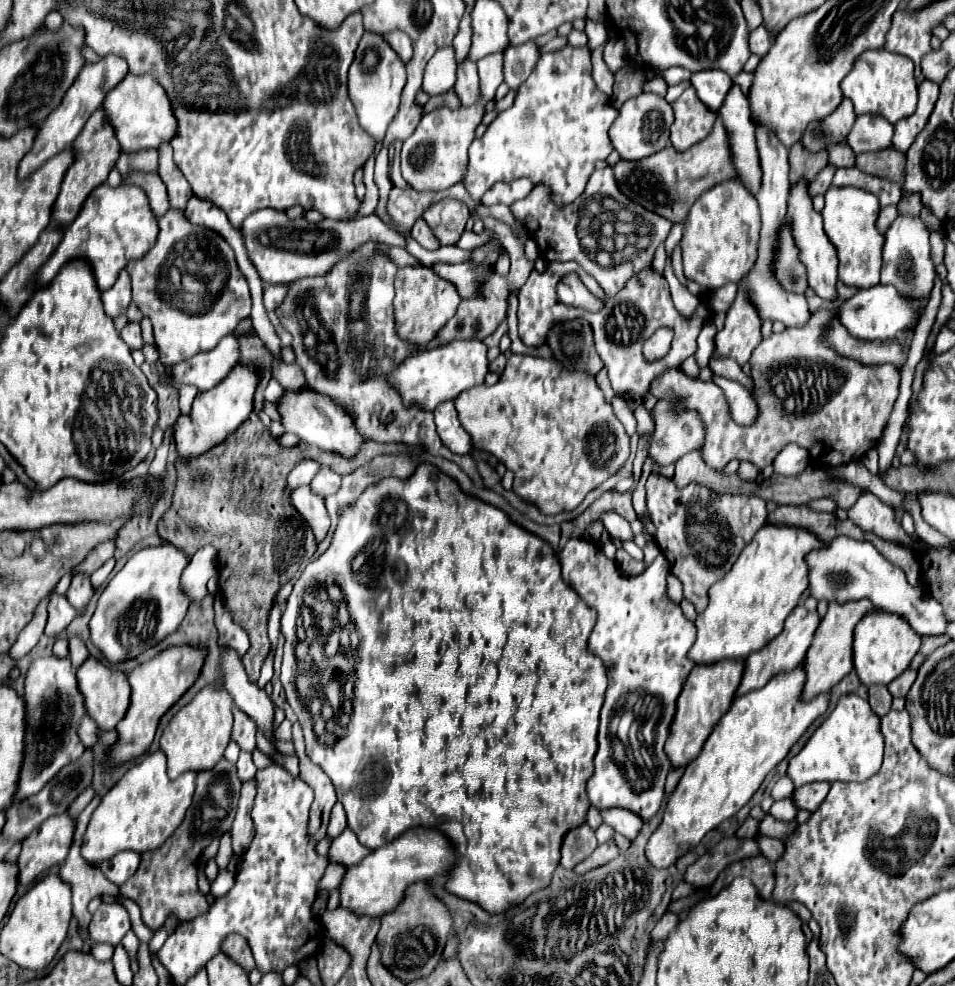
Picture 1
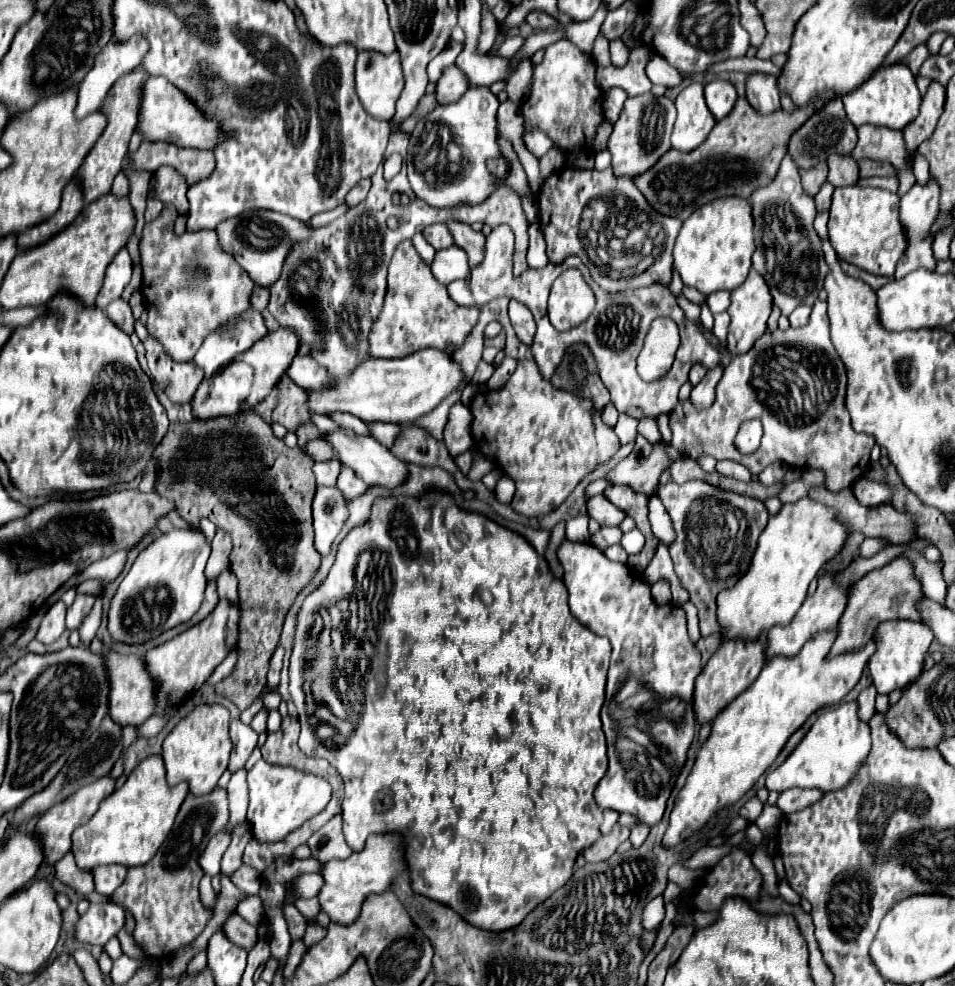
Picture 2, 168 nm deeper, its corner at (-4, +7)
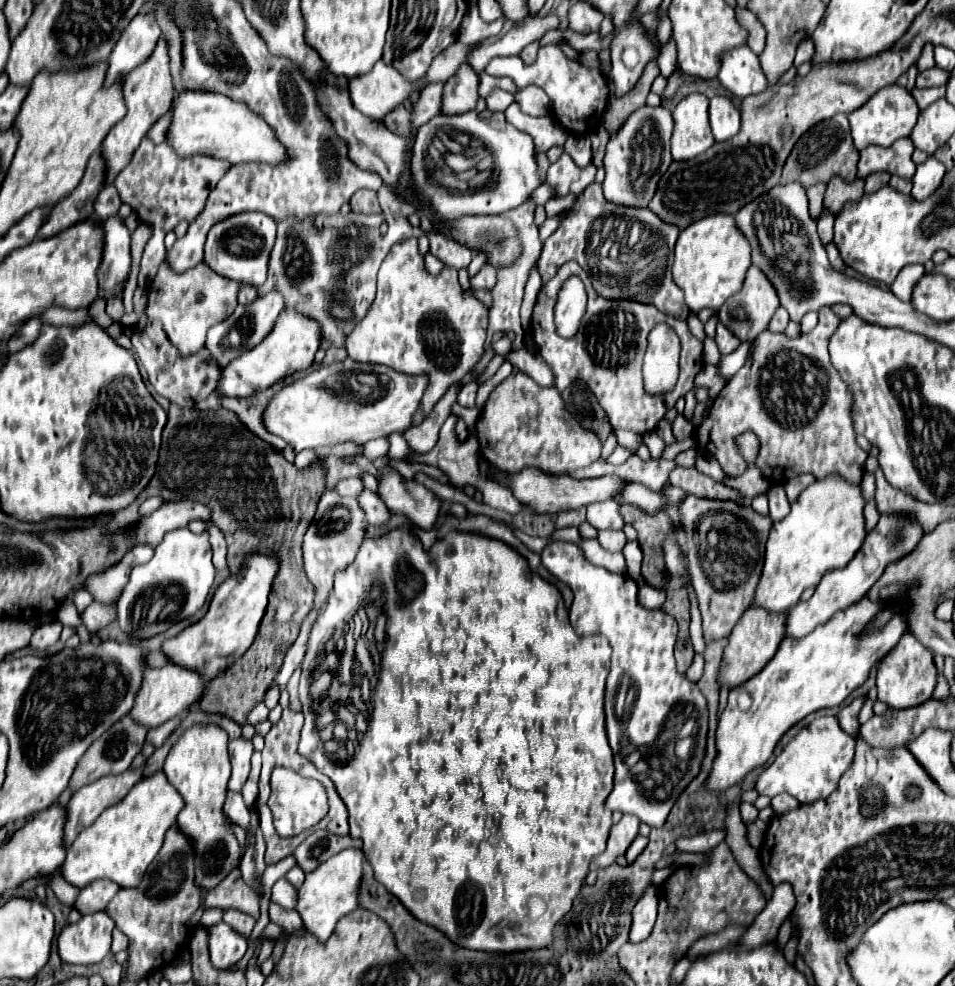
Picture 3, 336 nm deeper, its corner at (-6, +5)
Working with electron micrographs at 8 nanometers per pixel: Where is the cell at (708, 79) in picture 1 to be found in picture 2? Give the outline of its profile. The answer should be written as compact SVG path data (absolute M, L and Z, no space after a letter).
M711 80L709 84L705 84L705 100L717 120L725 118L731 112L735 98L735 86L729 80Z

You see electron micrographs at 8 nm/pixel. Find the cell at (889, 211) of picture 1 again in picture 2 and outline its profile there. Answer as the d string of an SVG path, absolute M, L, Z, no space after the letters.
M865 124L863 128L857 128L857 134L859 140L851 156L855 156L855 160L873 158L873 160L891 162L899 170L901 188L897 190L897 194L903 196L907 190L911 190L911 186L915 184L915 176L907 166L909 152L905 150L901 132L887 132L887 128L871 128L869 124Z

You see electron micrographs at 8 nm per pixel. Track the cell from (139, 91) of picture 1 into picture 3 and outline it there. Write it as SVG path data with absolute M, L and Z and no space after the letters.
M185 90L175 98L173 122L167 130L167 142L181 156L205 154L227 160L231 164L257 162L279 166L281 162L289 162L285 146L281 146L273 128L259 114L251 112L241 102L213 92Z

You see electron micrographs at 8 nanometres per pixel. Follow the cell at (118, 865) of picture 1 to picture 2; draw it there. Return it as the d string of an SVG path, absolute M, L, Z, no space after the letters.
M109 864L109 866L99 866L93 870L93 878L95 878L95 890L99 894L107 894L111 896L117 886L125 880L127 868L123 868L123 864Z

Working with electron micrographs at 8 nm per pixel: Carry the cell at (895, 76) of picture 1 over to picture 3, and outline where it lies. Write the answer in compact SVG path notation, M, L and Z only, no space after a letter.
M891 84L883 90L879 90L867 104L863 104L861 108L857 108L855 112L849 114L853 144L859 152L869 146L889 148L895 140L907 138L911 134L911 130L917 122L917 116L919 116L919 108L917 108L915 98L905 88Z

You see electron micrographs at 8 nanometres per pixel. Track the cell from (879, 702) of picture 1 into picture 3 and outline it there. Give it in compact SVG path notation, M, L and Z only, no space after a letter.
M855 698L851 704L847 704L845 708L841 708L841 710L839 710L839 714L837 714L837 720L839 720L841 730L845 730L845 732L847 732L847 734L851 734L851 736L859 730L857 714L859 714L861 706L863 706L863 698Z

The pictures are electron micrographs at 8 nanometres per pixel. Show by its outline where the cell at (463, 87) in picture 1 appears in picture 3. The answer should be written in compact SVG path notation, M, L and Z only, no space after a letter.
M431 84L421 90L419 100L413 104L411 134L417 134L417 130L423 124L427 124L431 118L441 114L441 92L443 92L443 84Z

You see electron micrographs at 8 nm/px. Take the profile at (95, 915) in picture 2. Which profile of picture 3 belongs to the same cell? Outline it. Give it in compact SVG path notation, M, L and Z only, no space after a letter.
M87 914L79 922L69 924L57 936L57 950L65 964L97 964L111 950L111 932L115 922L105 914Z

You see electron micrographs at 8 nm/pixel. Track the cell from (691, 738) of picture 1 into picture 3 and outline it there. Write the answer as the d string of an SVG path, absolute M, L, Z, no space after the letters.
M749 606L745 614L739 618L737 626L729 634L729 644L725 648L723 666L721 666L721 684L723 686L739 686L759 674L763 666L775 656L779 642L785 636L785 614L769 614L761 606Z

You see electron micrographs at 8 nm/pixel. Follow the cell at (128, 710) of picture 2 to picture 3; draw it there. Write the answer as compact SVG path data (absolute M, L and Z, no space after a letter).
M167 664L163 668L147 668L143 686L135 700L135 708L131 710L129 716L147 728L157 728L157 726L165 724L167 720L171 720L183 712L189 712L193 706L197 706L201 702L201 698L205 696L205 686L207 686L207 682L197 672L175 666L175 664Z

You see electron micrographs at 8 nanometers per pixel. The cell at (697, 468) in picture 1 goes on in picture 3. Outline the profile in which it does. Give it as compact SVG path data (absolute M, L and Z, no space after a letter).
M677 466L669 474L671 486L683 488L687 494L695 494L699 498L711 498L711 500L739 500L739 494L721 482L711 480L709 476L697 472L695 468L681 468Z

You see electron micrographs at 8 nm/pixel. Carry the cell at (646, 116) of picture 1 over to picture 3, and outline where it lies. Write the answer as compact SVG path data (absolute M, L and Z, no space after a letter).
M641 106L627 118L623 128L609 140L605 152L605 180L601 186L607 202L617 206L647 208L657 190L659 178L673 162L669 152L671 130L673 116L665 106Z

